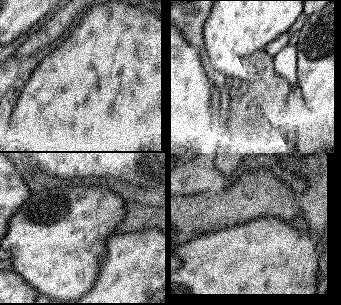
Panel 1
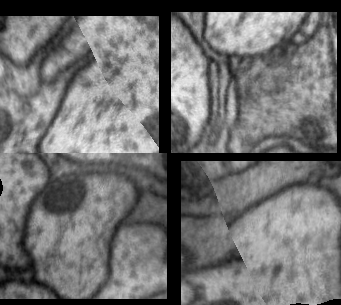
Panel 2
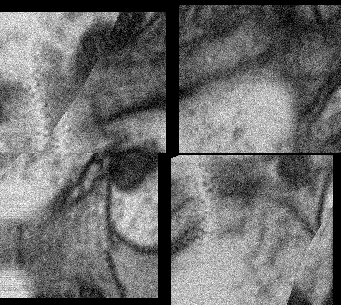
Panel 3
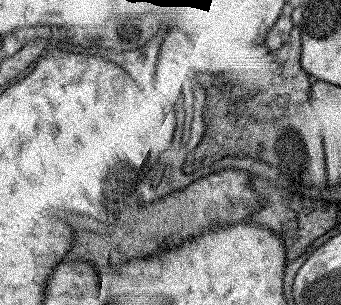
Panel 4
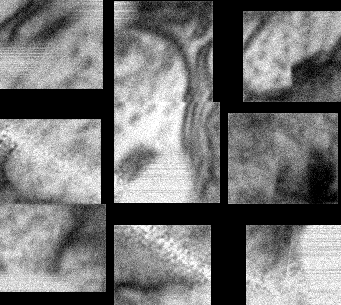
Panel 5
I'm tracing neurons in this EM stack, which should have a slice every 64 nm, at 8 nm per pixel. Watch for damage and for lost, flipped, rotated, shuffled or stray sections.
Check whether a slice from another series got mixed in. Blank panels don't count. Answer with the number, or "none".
none

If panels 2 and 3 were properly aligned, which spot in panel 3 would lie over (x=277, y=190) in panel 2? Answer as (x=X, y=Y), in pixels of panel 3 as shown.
(x=236, y=62)

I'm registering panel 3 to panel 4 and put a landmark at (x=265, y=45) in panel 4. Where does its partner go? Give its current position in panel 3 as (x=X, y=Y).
(x=78, y=189)

